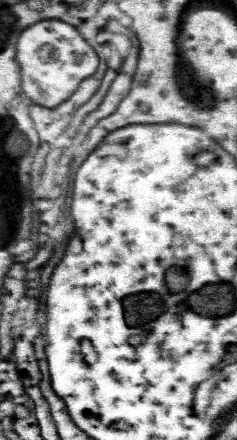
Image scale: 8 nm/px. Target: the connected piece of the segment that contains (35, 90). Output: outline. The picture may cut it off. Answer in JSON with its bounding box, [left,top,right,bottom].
[17,20,99,108]

